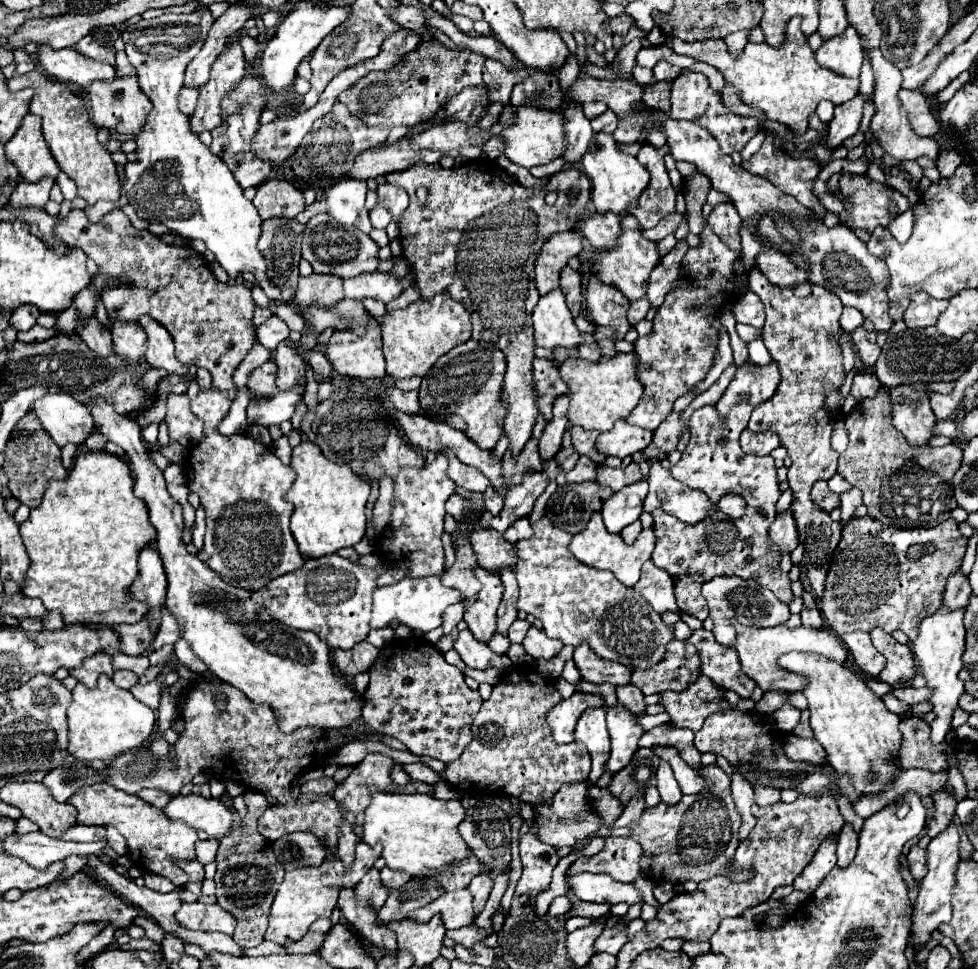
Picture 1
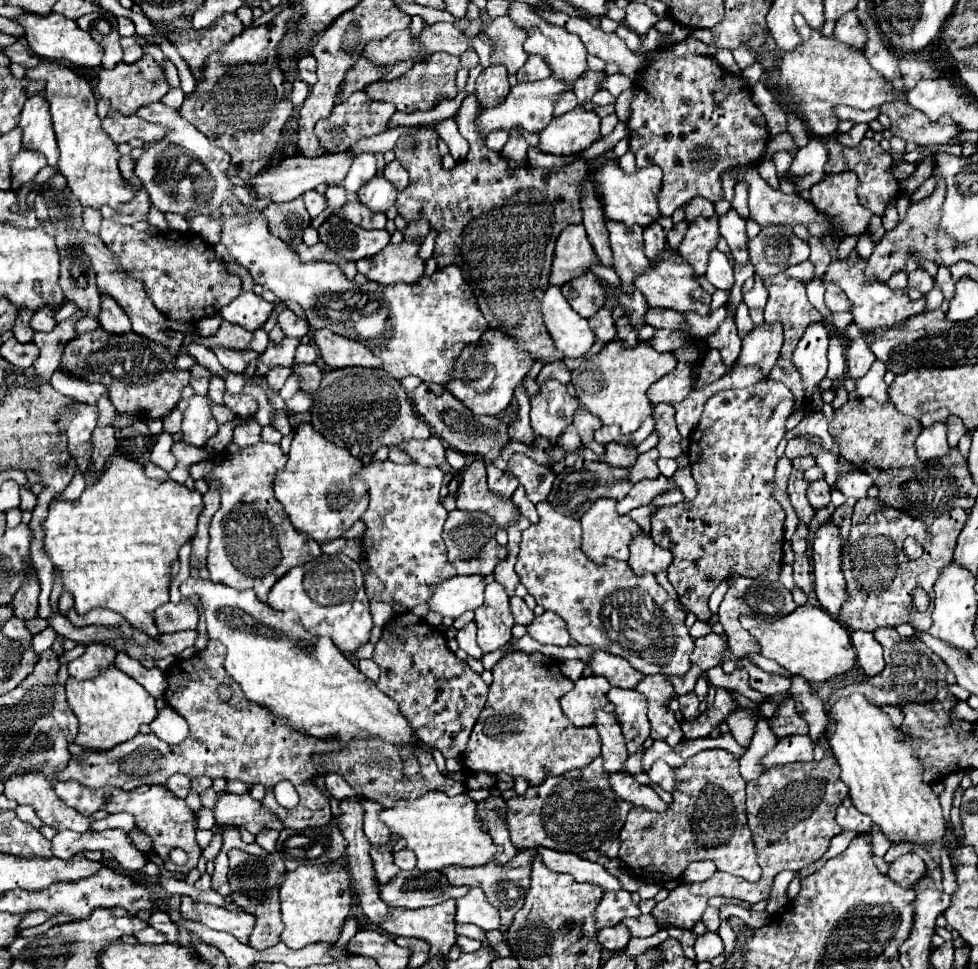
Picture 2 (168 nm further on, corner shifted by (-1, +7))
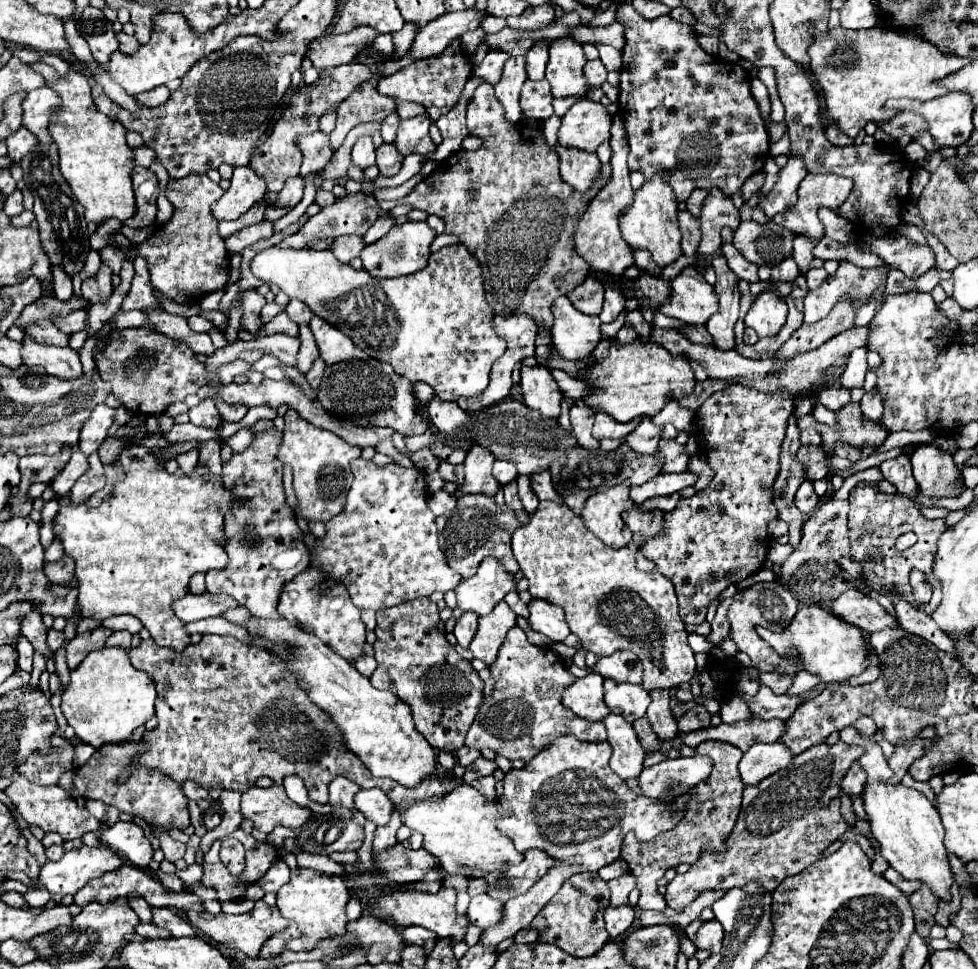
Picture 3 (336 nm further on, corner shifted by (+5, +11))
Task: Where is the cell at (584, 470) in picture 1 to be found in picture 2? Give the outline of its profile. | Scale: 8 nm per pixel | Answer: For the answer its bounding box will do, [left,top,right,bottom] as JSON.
[603,443,639,467]

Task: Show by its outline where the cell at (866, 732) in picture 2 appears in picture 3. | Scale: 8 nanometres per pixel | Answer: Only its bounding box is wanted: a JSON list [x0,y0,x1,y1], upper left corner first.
[839,725,953,899]

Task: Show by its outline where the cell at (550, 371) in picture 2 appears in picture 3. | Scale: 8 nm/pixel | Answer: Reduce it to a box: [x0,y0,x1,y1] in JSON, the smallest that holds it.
[551,369,589,397]

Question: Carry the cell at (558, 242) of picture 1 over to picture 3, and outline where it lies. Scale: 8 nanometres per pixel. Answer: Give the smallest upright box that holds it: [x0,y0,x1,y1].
[573,115,633,275]

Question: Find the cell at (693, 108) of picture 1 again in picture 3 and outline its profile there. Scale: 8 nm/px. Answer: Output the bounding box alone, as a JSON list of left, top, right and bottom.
[615,1,769,201]

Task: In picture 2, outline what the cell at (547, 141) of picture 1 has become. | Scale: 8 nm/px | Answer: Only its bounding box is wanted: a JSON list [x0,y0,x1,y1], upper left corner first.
[539,107,599,155]

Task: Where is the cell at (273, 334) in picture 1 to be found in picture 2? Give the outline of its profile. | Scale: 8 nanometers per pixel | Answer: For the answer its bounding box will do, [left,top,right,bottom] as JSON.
[277,309,309,339]

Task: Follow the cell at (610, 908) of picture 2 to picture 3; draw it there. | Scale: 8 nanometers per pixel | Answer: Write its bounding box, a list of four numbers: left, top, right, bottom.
[609,873,635,905]

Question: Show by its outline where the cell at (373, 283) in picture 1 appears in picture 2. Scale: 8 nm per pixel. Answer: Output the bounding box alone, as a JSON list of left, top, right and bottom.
[357,241,425,285]

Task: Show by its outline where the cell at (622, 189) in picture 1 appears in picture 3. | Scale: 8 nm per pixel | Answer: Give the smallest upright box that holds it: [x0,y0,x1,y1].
[619,177,681,267]

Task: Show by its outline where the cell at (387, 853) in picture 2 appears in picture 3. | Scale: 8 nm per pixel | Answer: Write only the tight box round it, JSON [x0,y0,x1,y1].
[373,809,403,853]

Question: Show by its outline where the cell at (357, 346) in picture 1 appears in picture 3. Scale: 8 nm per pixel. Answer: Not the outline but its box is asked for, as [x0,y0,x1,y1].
[309,317,367,365]

